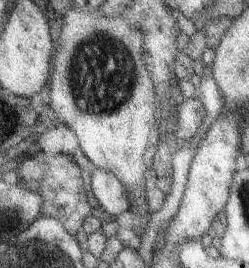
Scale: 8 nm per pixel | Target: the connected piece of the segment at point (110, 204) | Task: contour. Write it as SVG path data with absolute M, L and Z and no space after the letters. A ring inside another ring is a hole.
M92 168L90 173L90 189L93 197L98 202L106 215L115 218L116 215L130 209L130 203L124 195L122 183L104 169Z

